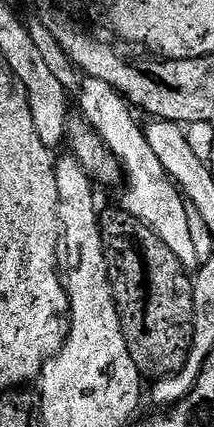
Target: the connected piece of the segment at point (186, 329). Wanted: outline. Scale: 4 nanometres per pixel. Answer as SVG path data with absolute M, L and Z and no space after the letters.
M123 207L108 208L99 213L101 238L104 243L105 258L108 263L109 281L112 283L113 297L116 300L117 312L120 315L122 334L133 356L134 364L141 377L155 382L165 376L175 376L182 370L188 357L188 351L194 342L194 294L193 277L189 269L178 262L178 258L170 251L170 246L154 234L138 218L134 218Z

